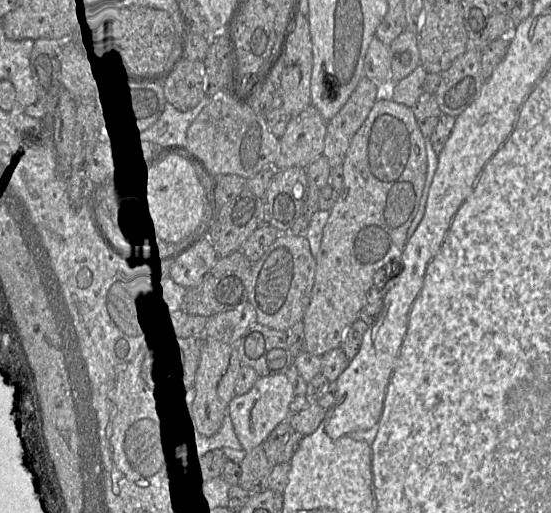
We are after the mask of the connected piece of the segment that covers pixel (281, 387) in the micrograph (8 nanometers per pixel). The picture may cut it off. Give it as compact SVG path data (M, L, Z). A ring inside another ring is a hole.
M286 374L259 377L247 393L234 396L228 406L228 415L242 449L247 452L262 445L279 424L288 420L294 398L293 386Z

